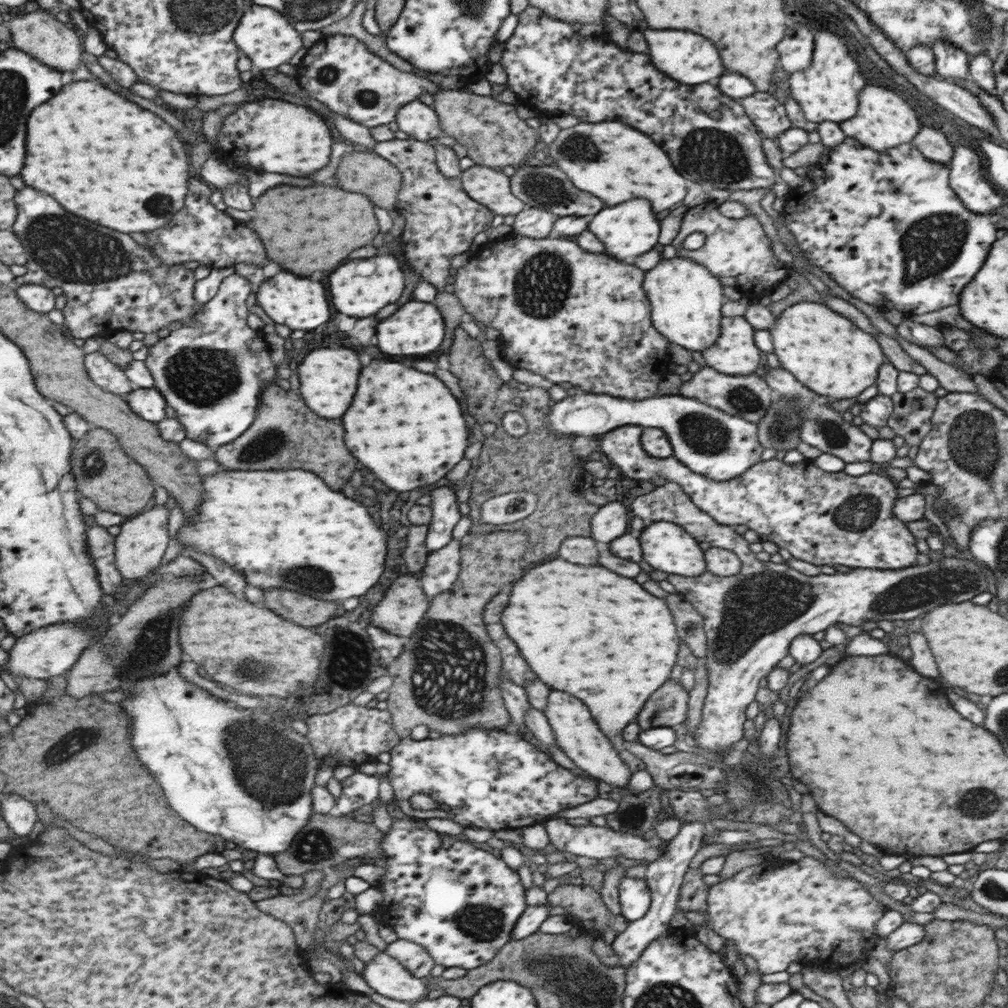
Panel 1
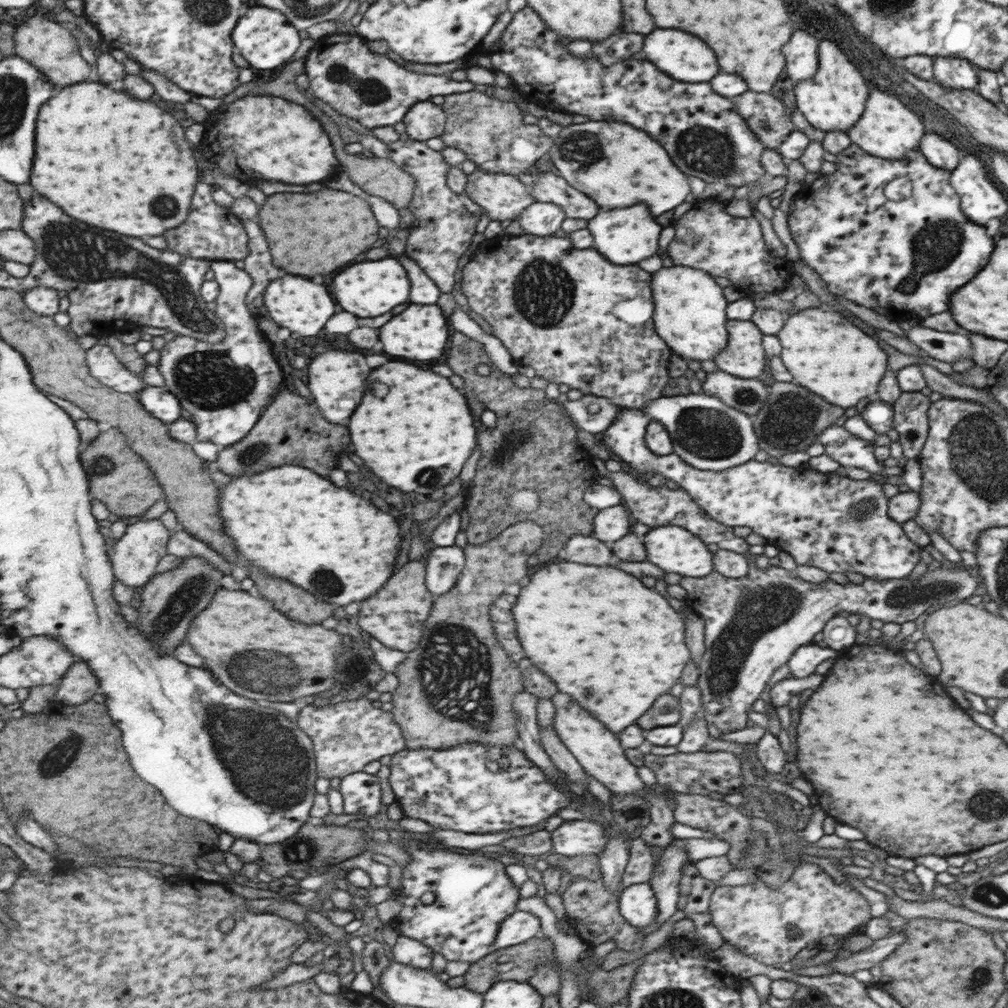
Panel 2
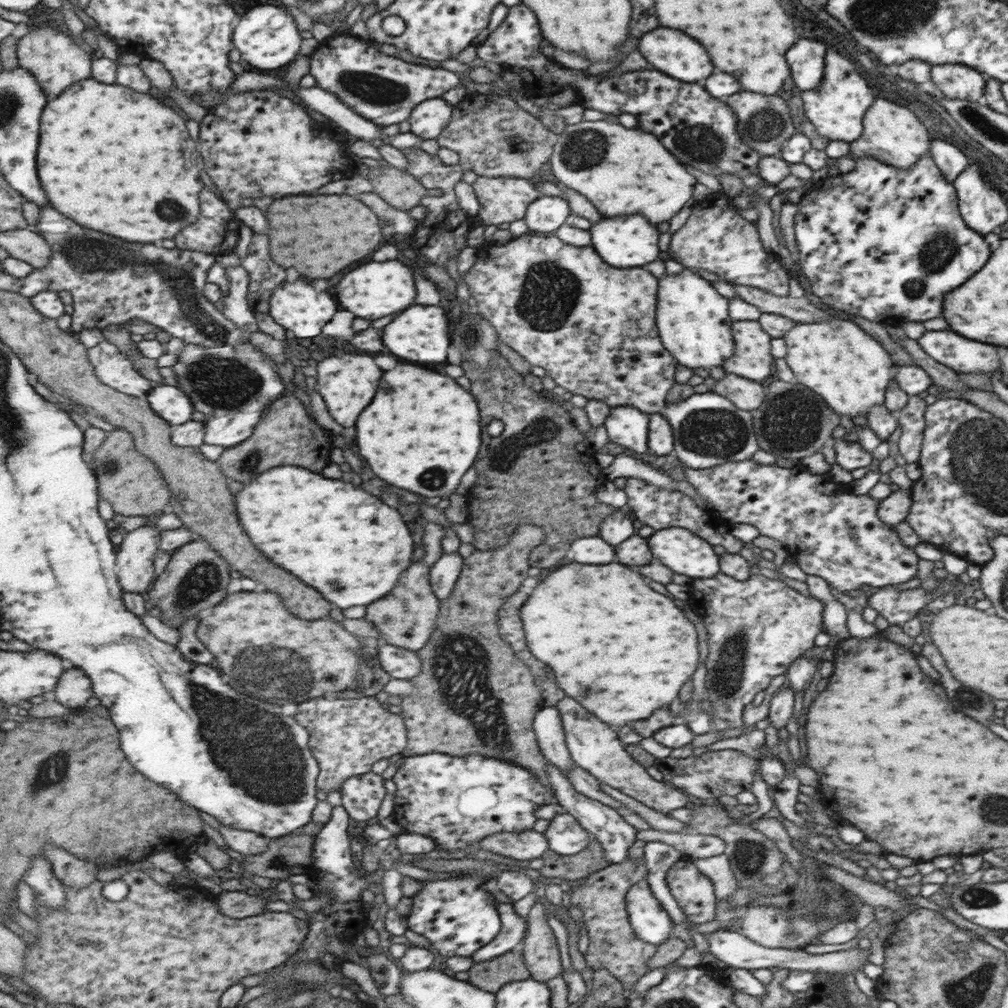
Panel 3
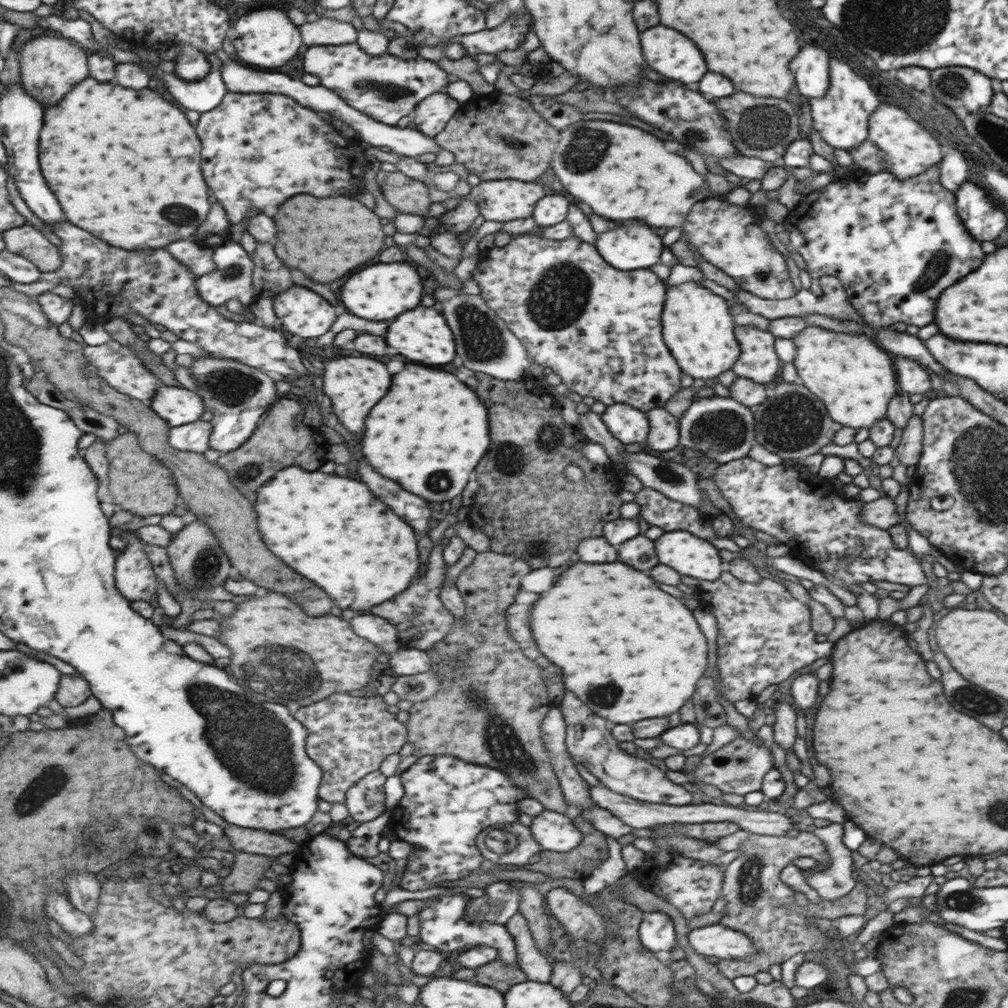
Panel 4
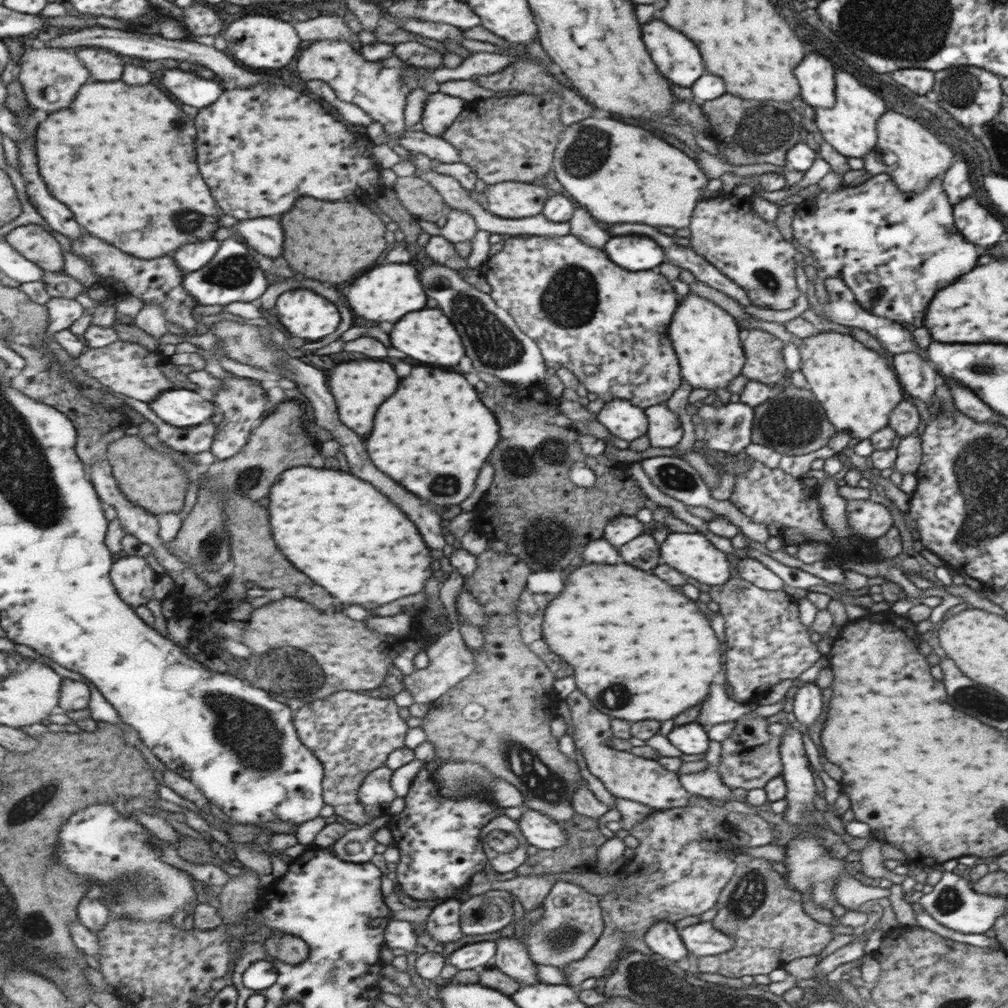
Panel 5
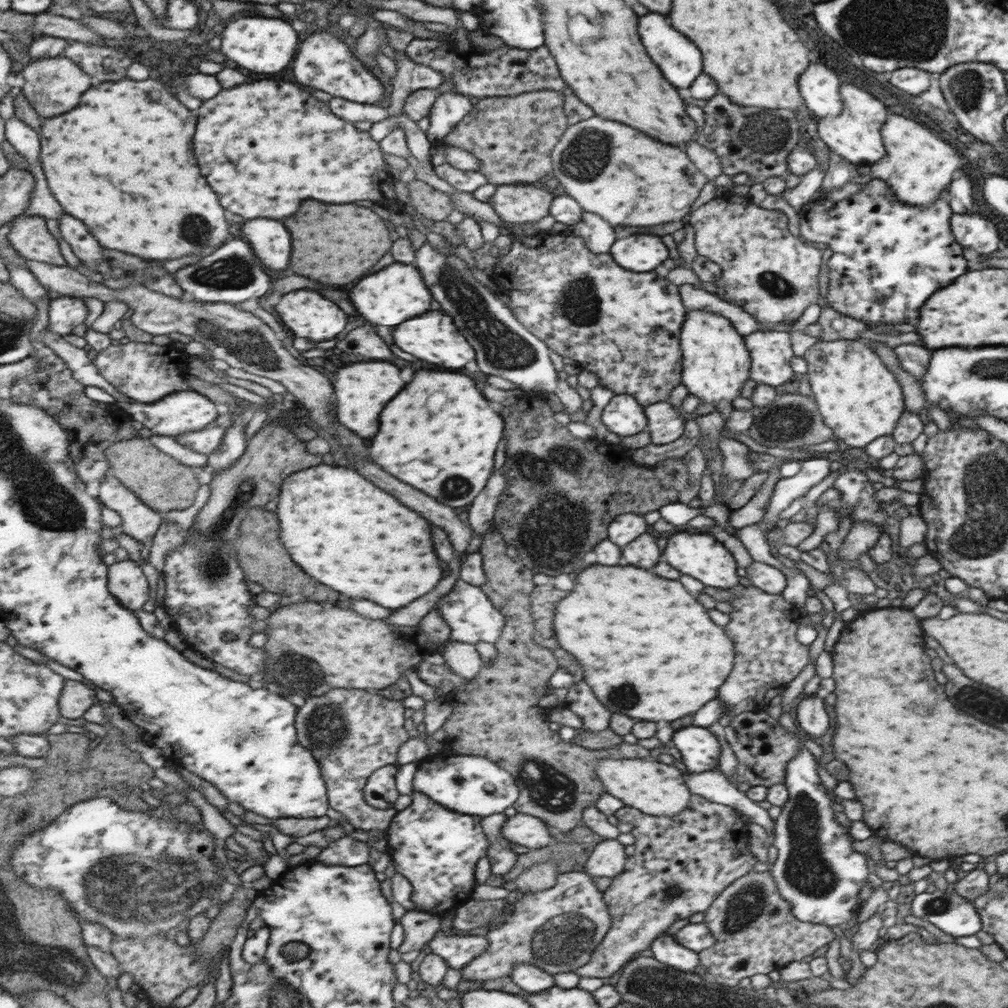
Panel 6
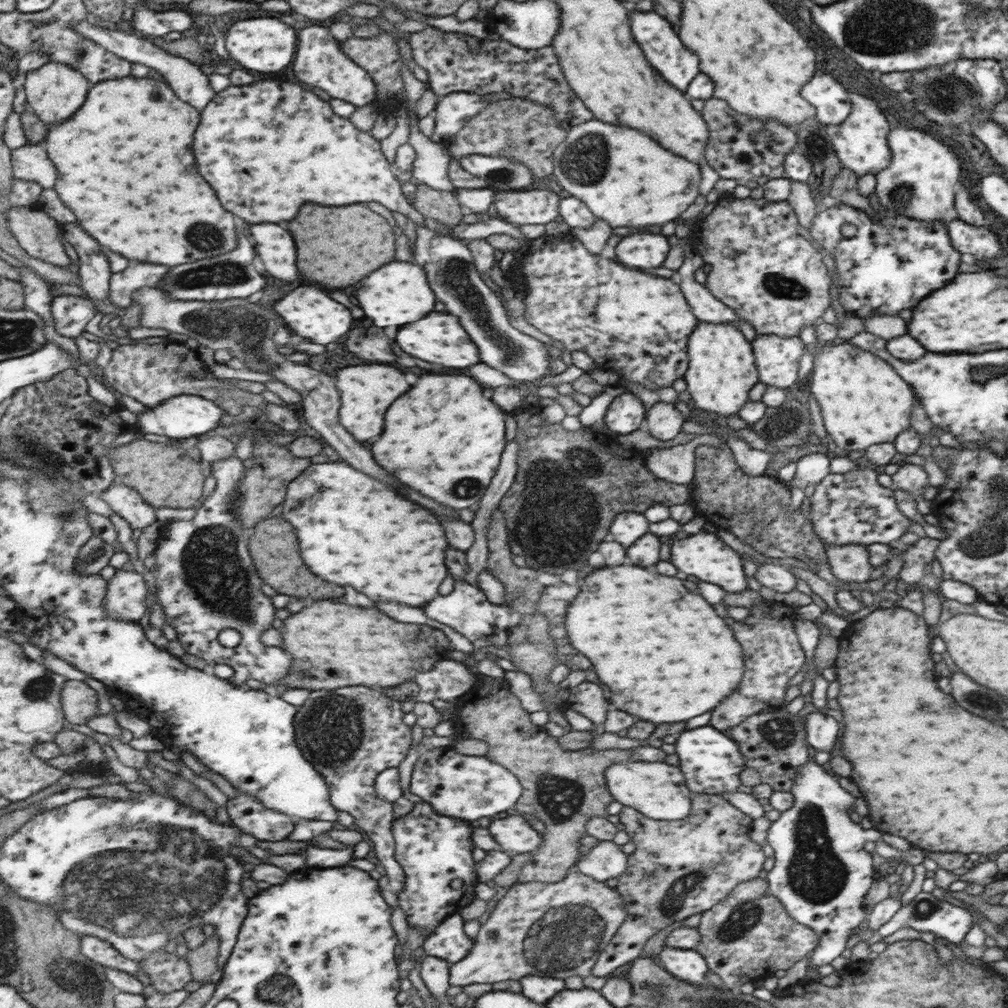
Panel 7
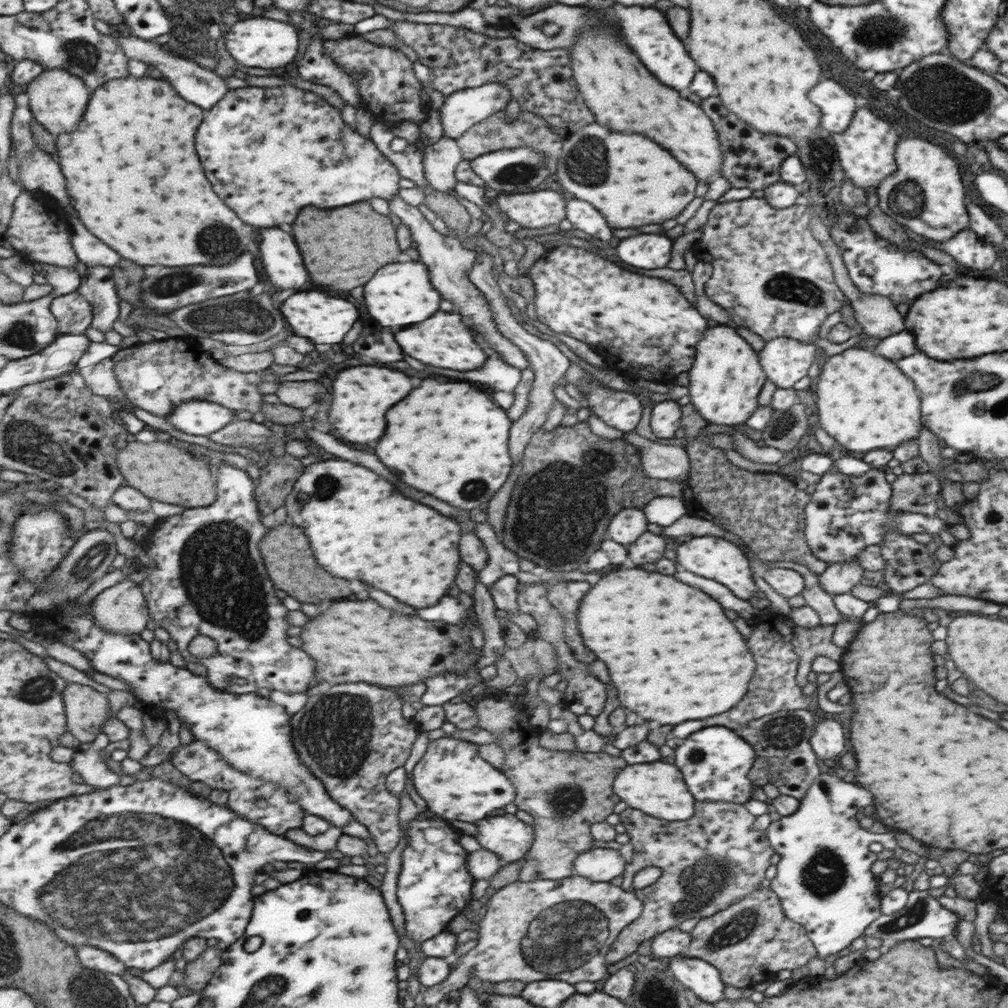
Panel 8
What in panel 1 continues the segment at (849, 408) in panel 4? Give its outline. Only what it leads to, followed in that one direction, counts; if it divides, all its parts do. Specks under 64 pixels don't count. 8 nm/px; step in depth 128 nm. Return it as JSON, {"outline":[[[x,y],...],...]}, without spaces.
{"outline":[[[796,302],[784,308],[768,331],[772,353],[777,356],[781,368],[789,370],[795,380],[811,392],[822,397],[831,396],[829,400],[856,397],[875,382],[877,368],[885,361],[883,351],[869,334],[855,328],[836,311],[831,312],[823,303]]]}

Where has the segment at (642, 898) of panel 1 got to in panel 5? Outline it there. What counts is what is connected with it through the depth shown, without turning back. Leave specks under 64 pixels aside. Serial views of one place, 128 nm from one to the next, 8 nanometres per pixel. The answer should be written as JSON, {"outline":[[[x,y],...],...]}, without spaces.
{"outline":[[[665,919],[649,925],[645,934],[642,934],[642,939],[653,954],[671,962],[686,958],[689,953],[680,938],[679,930],[675,929],[673,923]]]}

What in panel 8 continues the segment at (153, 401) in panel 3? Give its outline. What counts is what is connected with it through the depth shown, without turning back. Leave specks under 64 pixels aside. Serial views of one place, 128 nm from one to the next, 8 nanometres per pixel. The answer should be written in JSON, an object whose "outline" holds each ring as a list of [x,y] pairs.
{"outline":[[[191,400],[176,406],[173,416],[167,420],[181,432],[209,437],[234,422],[233,411],[234,409],[214,402]]]}

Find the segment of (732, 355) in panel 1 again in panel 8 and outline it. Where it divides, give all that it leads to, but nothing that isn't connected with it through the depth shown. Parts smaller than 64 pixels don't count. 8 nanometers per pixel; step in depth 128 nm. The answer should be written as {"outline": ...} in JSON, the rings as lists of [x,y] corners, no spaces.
{"outline":[[[785,337],[766,340],[758,354],[765,378],[782,389],[793,388],[799,378],[807,376],[807,368],[815,364],[815,345]]]}

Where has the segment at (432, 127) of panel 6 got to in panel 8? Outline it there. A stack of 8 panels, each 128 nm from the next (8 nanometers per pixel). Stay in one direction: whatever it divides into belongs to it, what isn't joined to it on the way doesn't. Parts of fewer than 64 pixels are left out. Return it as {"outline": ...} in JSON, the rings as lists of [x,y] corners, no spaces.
{"outline":[[[500,82],[467,87],[449,94],[437,110],[442,136],[459,138],[477,122],[504,109],[510,100],[510,92]]]}

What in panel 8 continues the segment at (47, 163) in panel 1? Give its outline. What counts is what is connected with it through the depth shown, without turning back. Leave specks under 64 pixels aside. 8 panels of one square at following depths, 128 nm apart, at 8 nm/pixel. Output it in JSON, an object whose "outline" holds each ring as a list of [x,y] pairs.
{"outline":[[[129,76],[129,78],[119,78],[119,80],[113,80],[113,82],[107,82],[105,86],[97,88],[93,92],[91,102],[89,102],[89,110],[85,112],[85,122],[81,122],[81,126],[75,132],[58,136],[56,147],[61,154],[61,168],[63,168],[63,174],[67,176],[69,196],[73,200],[73,206],[79,212],[79,218],[97,238],[101,238],[105,244],[109,244],[113,250],[117,250],[123,258],[129,258],[129,260],[133,260],[141,266],[155,266],[155,264],[163,264],[163,266],[215,264],[215,266],[221,266],[221,264],[227,264],[235,258],[238,259],[245,252],[257,252],[259,236],[255,232],[245,230],[244,220],[213,192],[213,186],[203,172],[201,160],[199,160],[197,150],[195,150],[195,134],[197,134],[201,122],[203,122],[203,110],[199,106],[183,100],[169,82],[155,80],[155,78],[133,78],[133,76]]]}

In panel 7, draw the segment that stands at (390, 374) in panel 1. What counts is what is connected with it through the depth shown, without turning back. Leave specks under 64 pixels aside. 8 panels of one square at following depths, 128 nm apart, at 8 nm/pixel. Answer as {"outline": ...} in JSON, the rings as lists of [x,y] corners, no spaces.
{"outline":[[[423,374],[413,384],[413,390],[405,394],[405,398],[397,398],[397,402],[389,406],[389,414],[385,414],[385,434],[381,434],[381,438],[377,438],[377,442],[371,446],[371,456],[399,482],[443,506],[457,508],[455,511],[458,512],[471,508],[471,504],[481,498],[491,476],[495,474],[499,454],[505,444],[503,428],[503,412],[491,400],[481,396],[475,380],[467,376]]]}

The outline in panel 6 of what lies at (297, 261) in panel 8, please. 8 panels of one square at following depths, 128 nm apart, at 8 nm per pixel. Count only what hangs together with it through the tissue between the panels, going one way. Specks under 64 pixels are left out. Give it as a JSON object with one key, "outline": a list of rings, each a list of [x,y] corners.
{"outline":[[[246,219],[241,231],[254,253],[271,270],[285,270],[291,262],[291,234],[279,220]]]}

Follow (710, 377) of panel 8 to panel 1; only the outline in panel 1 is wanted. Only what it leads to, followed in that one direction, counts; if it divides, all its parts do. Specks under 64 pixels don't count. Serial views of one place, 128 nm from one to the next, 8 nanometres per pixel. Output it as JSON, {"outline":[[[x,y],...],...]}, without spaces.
{"outline":[[[677,256],[661,260],[645,272],[645,294],[649,294],[649,304],[653,306],[653,328],[669,338],[669,342],[699,352],[718,339],[724,294],[721,294],[719,280],[704,266]]]}

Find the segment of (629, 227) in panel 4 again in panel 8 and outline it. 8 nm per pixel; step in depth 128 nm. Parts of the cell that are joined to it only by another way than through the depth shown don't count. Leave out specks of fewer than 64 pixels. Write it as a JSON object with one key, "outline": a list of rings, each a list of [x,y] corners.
{"outline":[[[657,234],[629,236],[623,238],[615,248],[617,258],[621,262],[645,270],[663,268],[669,262],[669,250],[671,250],[671,240]]]}

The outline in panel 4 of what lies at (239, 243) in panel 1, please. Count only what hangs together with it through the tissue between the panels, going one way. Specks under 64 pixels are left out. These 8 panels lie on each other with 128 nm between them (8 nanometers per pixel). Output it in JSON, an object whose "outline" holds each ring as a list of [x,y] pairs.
{"outline":[[[222,202],[212,204],[212,209],[208,214],[205,224],[201,230],[197,230],[195,236],[191,236],[193,241],[201,245],[218,247],[231,241],[232,222],[228,217],[228,212]]]}

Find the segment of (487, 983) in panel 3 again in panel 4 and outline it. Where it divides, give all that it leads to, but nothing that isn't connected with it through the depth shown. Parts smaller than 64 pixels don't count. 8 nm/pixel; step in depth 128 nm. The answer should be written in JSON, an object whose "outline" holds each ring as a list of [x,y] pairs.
{"outline":[[[497,958],[474,969],[474,977],[481,986],[493,987],[501,994],[507,992],[510,986],[527,980],[526,974],[517,964],[506,965]]]}

